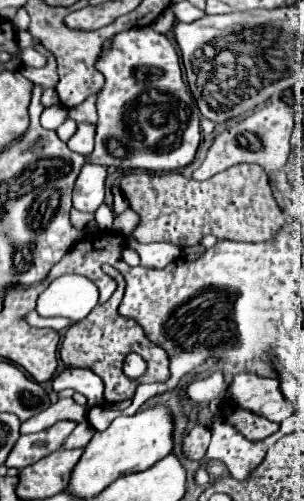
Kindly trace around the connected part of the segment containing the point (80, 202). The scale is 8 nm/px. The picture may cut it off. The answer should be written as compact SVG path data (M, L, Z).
M86 164L74 184L74 196L72 196L74 208L80 212L94 214L104 202L104 180L106 180L104 166Z

